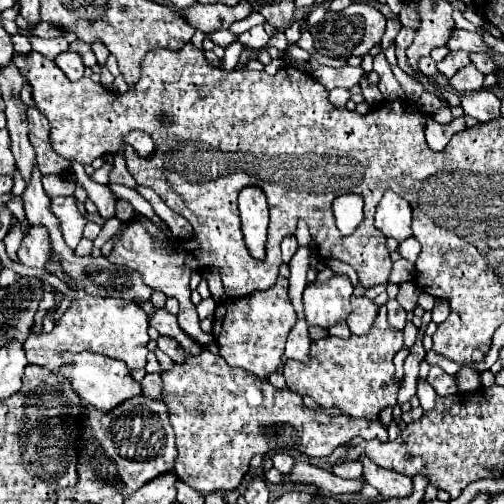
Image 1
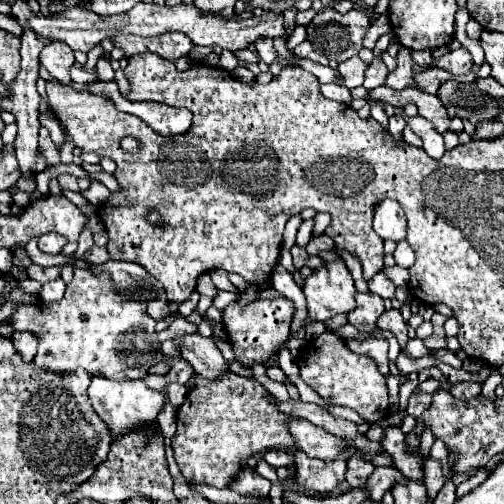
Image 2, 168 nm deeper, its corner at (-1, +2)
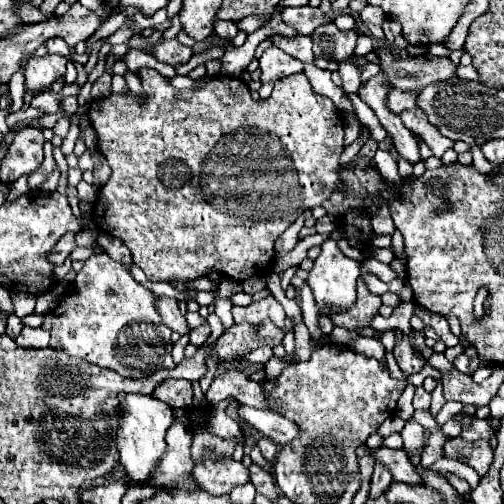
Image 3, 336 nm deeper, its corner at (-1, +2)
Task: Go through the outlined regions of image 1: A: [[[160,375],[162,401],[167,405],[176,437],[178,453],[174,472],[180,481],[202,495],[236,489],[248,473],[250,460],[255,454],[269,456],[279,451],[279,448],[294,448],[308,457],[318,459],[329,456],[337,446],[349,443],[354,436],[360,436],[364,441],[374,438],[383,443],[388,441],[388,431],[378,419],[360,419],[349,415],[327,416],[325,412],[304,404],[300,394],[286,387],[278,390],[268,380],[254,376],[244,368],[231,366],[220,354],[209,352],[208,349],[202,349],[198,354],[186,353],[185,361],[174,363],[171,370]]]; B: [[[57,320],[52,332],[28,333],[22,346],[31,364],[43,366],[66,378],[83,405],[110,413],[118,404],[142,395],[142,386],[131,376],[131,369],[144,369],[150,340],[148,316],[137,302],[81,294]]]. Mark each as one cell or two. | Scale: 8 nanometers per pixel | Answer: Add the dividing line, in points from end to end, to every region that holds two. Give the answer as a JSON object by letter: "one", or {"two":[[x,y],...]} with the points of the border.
{"A":"one","B":{"two":[[130,369],[119,359],[84,349],[64,351],[60,355],[64,361],[58,372]]}}

